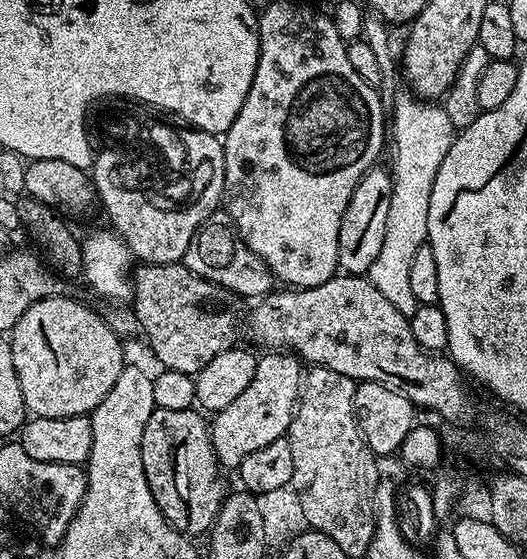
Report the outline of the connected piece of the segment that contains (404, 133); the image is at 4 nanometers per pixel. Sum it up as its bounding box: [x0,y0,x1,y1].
[366,92,458,319]

